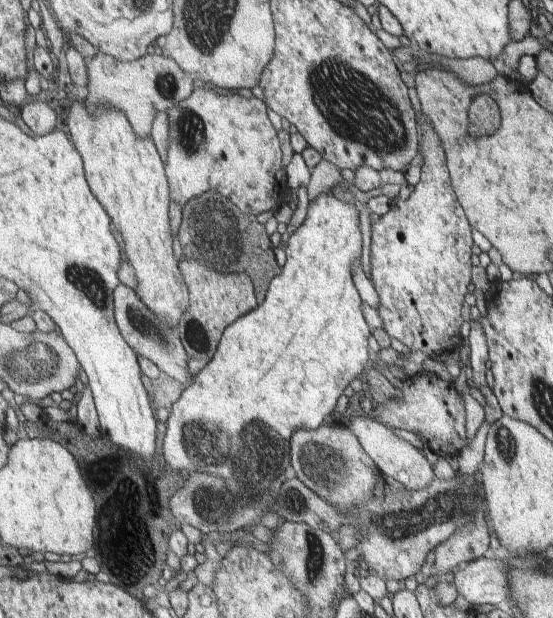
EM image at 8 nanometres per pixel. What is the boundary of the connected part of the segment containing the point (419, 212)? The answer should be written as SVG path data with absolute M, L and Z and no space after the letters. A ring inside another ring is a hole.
M422 115L420 120L425 159L421 181L415 186L409 199L394 199L390 211L374 224L372 247L368 249L368 253L371 256L373 281L382 300L378 312L384 321L383 328L392 338L406 344L411 351L426 352L432 359L439 359L444 354L456 350L459 352L462 341L466 339L467 325L464 322L463 306L472 270L472 238L470 222L466 220L467 212L460 206L442 138L428 116Z

